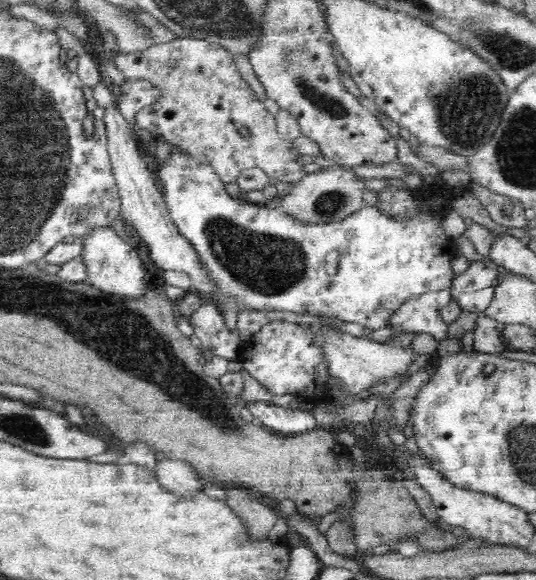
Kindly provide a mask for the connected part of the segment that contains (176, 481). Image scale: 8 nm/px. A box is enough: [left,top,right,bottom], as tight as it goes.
[154,458,201,492]

